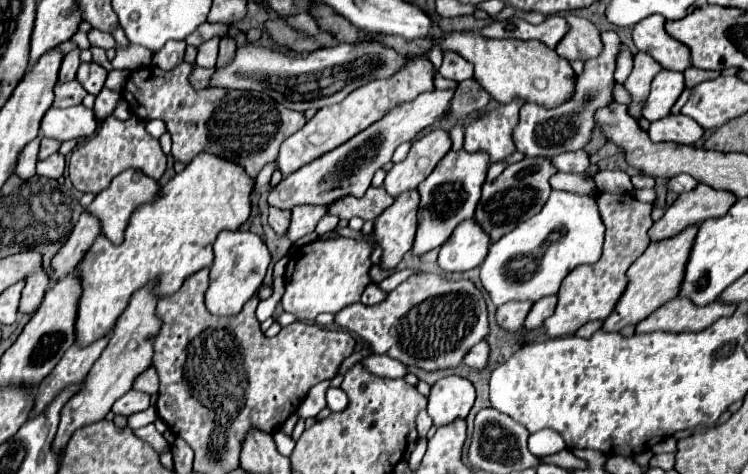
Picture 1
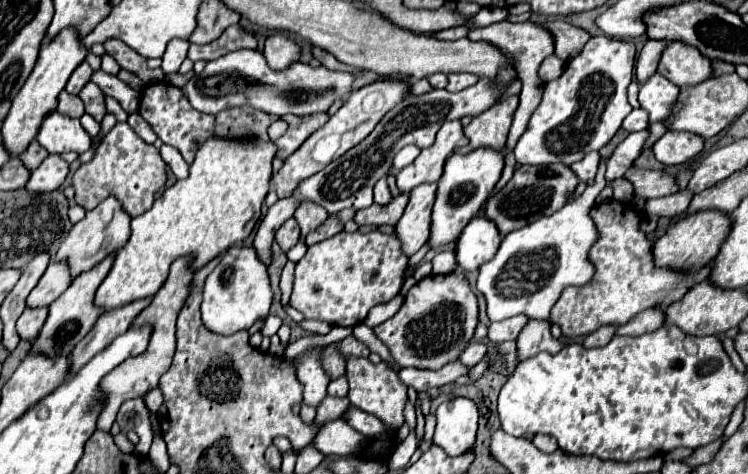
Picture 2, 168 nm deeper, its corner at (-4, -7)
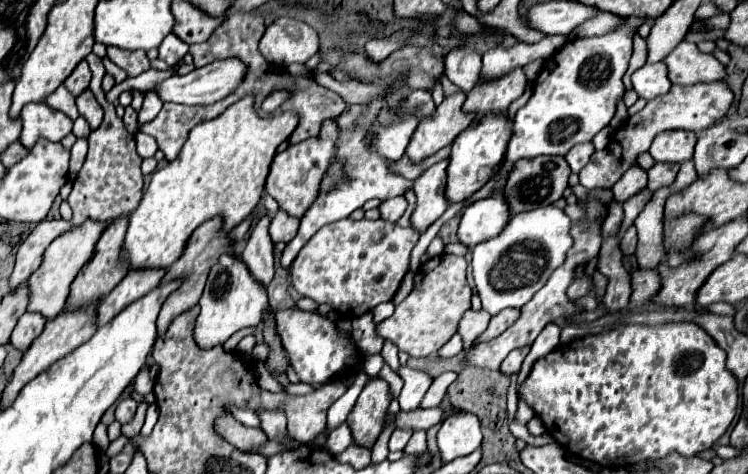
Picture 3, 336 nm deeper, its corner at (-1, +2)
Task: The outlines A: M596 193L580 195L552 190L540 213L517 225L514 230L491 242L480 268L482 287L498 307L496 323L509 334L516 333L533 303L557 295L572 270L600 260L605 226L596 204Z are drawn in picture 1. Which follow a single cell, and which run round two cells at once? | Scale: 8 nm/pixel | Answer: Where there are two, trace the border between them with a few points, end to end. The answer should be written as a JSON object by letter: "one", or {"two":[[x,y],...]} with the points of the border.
{"A":{"two":[[532,303],[530,301],[512,300],[498,307]]}}

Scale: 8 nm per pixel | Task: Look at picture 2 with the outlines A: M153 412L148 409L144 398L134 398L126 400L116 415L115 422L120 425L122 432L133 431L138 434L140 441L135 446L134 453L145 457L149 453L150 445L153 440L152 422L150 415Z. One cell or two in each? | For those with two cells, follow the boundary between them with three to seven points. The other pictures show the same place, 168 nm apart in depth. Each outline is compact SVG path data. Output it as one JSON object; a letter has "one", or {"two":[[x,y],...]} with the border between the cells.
{"A":"one"}

